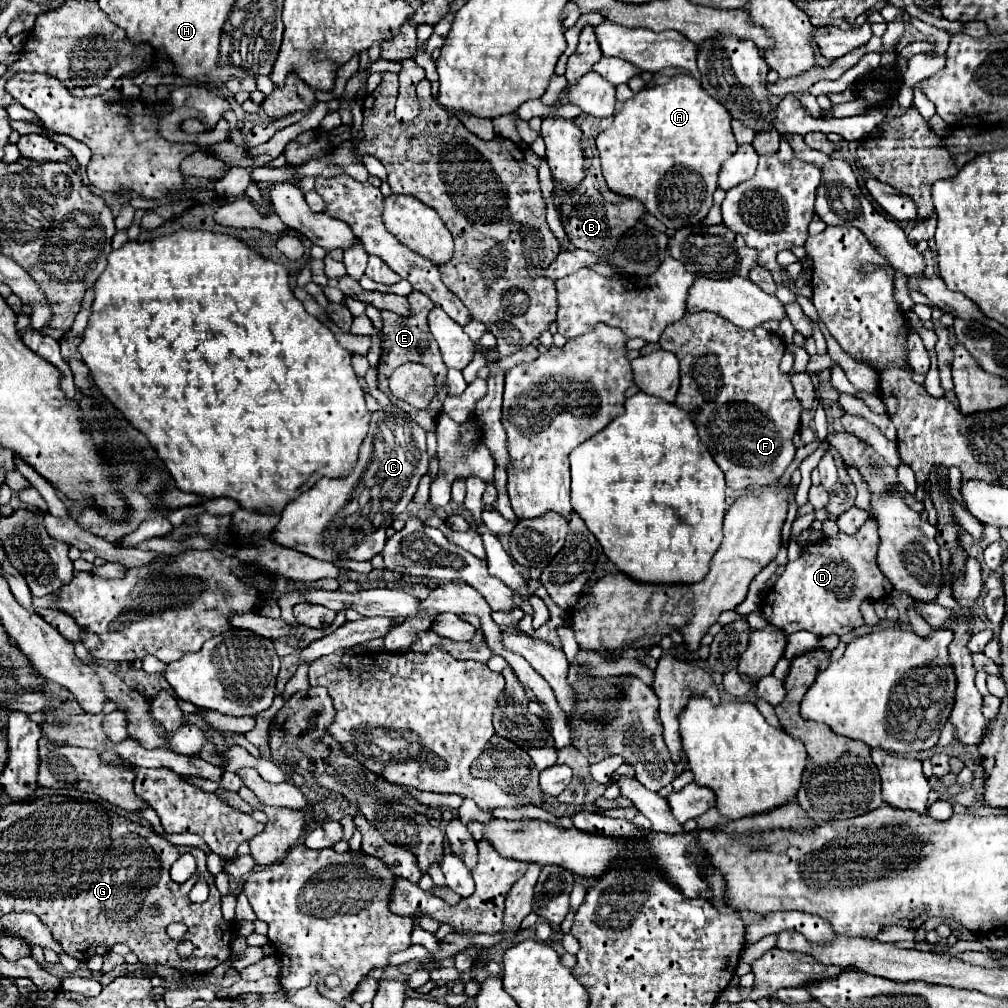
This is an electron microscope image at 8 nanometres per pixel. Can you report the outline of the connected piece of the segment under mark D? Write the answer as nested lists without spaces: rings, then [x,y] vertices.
[[[868,518],[856,534],[836,534],[824,538],[818,544],[808,544],[802,556],[788,562],[782,576],[776,580],[772,590],[762,600],[762,616],[782,628],[786,634],[794,634],[800,628],[808,628],[816,636],[846,634],[856,626],[864,624],[860,614],[862,600],[880,600],[892,592],[890,580],[880,572],[876,564],[878,552],[878,530],[876,520]]]

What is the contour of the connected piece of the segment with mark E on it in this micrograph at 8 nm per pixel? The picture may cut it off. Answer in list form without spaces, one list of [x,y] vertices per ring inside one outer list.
[[[416,290],[408,294],[408,302],[410,302],[410,316],[400,316],[390,310],[380,310],[380,316],[382,316],[382,330],[380,332],[384,334],[384,340],[382,340],[382,354],[380,354],[380,362],[378,362],[378,388],[382,392],[388,390],[390,372],[404,362],[420,362],[420,364],[428,366],[434,372],[438,388],[446,380],[448,368],[440,356],[438,344],[428,328],[428,312],[434,308],[434,304],[426,294],[416,292]]]

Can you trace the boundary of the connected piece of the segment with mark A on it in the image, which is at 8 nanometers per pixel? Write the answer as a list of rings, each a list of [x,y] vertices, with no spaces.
[[[676,74],[672,76],[666,84],[658,84],[658,86],[652,86],[652,88],[644,88],[640,90],[638,94],[634,94],[634,98],[626,100],[620,104],[620,110],[614,114],[614,122],[608,130],[604,130],[598,138],[596,138],[596,148],[600,152],[600,162],[602,162],[602,174],[606,178],[606,184],[608,188],[612,188],[616,194],[622,194],[622,196],[632,196],[632,198],[638,198],[642,204],[646,204],[646,210],[650,214],[654,214],[666,228],[684,228],[684,226],[692,226],[696,222],[700,222],[708,210],[712,208],[712,194],[714,190],[718,188],[718,170],[722,166],[722,162],[736,152],[736,140],[734,140],[734,134],[732,134],[732,128],[730,128],[730,116],[728,116],[728,110],[718,104],[712,96],[708,96],[708,92],[704,92],[704,88],[700,86],[700,82],[690,76],[690,74]]]

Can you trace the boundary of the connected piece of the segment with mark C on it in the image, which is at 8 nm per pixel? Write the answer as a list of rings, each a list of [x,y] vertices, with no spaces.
[[[394,405],[380,408],[370,414],[370,430],[354,470],[344,478],[320,478],[308,492],[288,502],[272,534],[278,544],[318,560],[370,560],[384,548],[386,528],[406,510],[426,470],[422,426]]]

